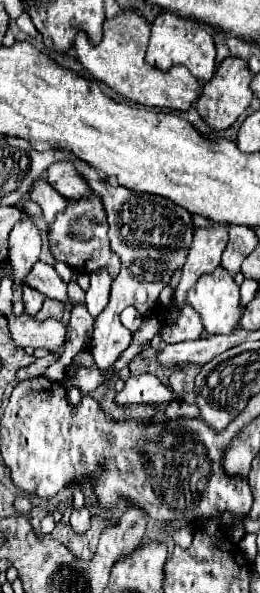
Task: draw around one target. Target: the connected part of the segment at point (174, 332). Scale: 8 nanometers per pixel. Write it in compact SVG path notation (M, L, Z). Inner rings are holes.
M184 304L182 308L178 308L178 316L174 320L170 320L170 310L168 312L164 310L160 314L160 322L162 322L162 328L158 336L166 344L196 340L202 336L202 330L204 330L198 312L190 304Z

